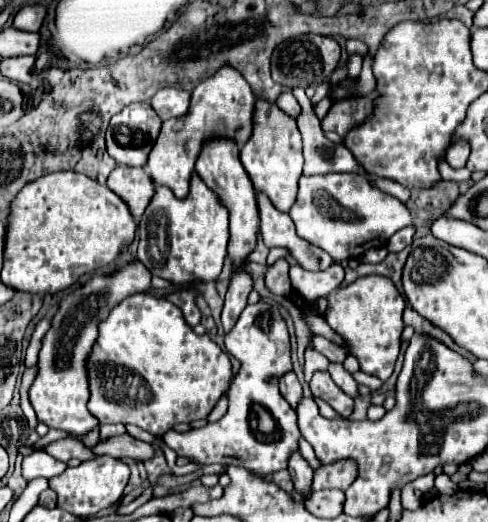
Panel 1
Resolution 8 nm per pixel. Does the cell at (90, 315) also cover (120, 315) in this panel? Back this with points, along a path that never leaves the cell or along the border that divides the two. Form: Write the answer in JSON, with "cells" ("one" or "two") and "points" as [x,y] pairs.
{"cells":"two","points":[[96,343],[98,340],[98,327],[106,320],[106,317],[109,317],[110,311],[125,300],[125,298],[138,294]]}

